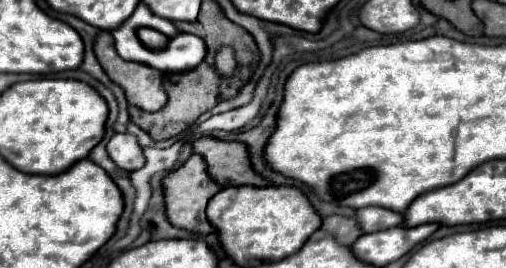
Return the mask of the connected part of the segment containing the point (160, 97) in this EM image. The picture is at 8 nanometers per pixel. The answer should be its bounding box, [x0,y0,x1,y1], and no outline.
[94,31,168,111]

